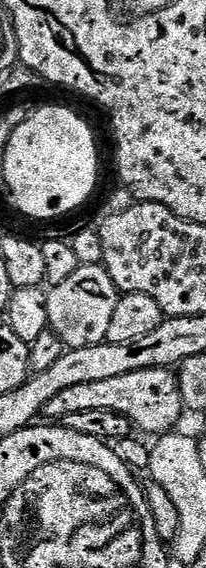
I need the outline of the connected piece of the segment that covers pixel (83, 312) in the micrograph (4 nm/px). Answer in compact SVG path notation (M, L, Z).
M102 264L82 265L60 285L51 285L47 293L47 324L54 336L60 337L67 349L93 347L107 340L113 310L120 299L120 291Z

